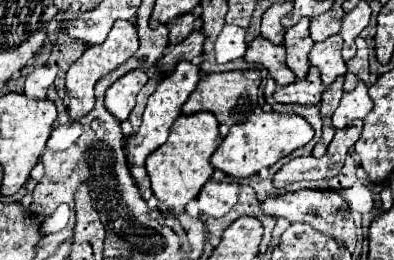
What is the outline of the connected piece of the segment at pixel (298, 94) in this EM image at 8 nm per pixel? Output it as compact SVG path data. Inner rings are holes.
M311 66L307 78L295 80L289 86L279 86L273 98L275 102L283 102L283 104L319 104L323 92L325 92L325 86L321 84L319 70Z

